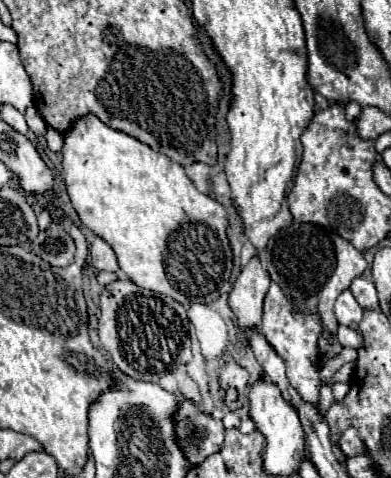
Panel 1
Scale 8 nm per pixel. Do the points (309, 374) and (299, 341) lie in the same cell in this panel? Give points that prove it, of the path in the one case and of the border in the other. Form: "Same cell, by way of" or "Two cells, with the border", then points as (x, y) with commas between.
Same cell, by way of (307, 374)

